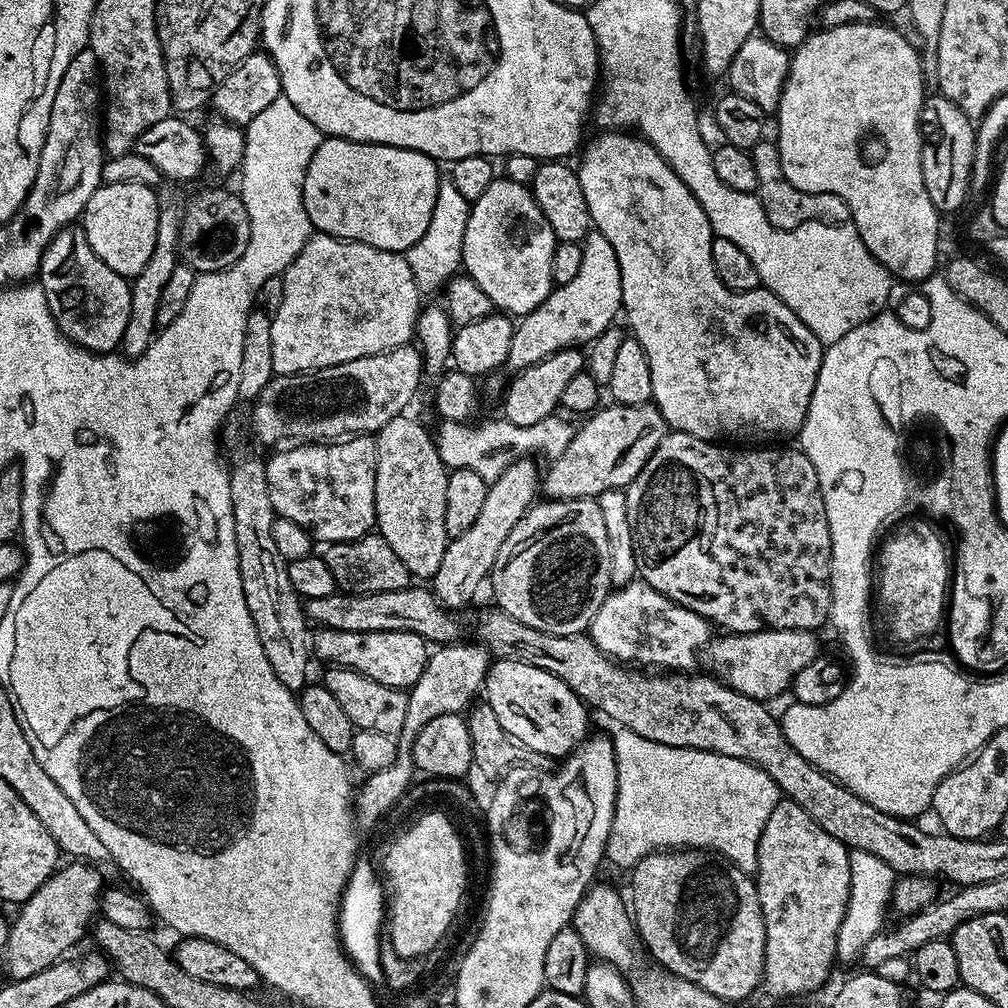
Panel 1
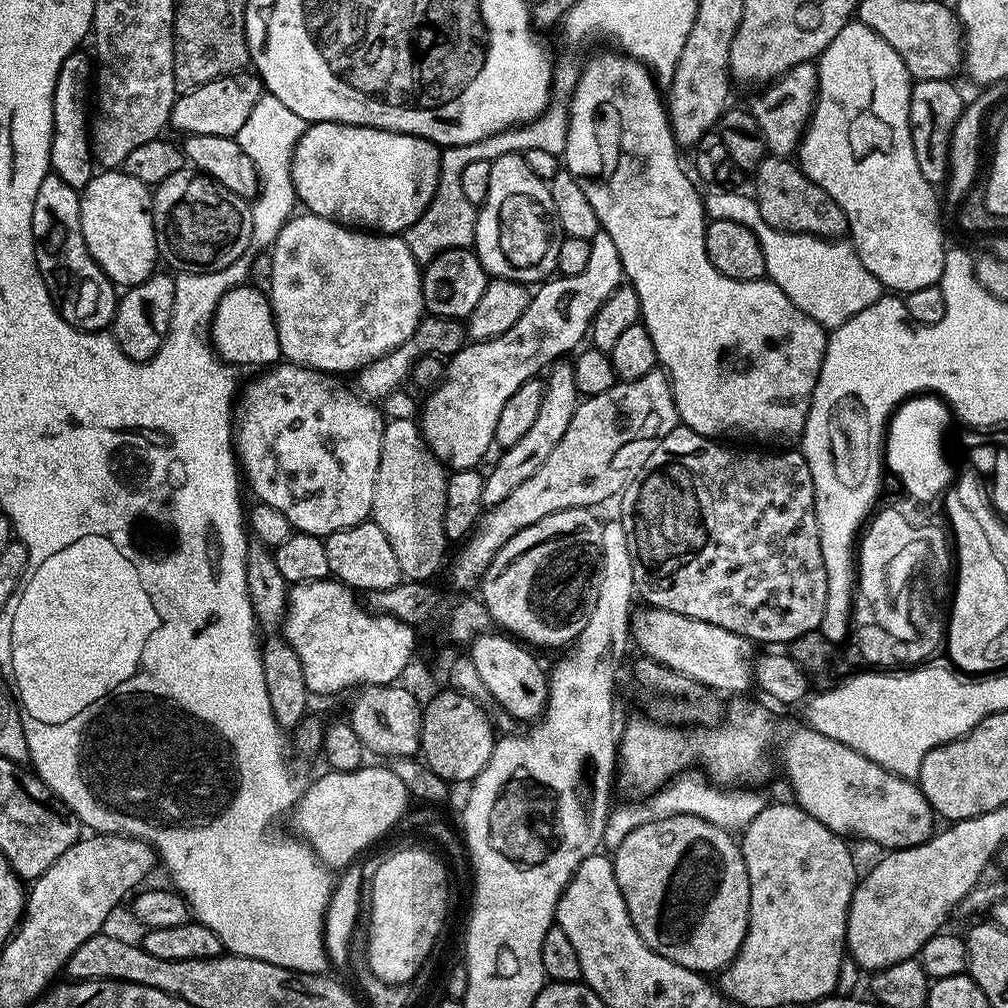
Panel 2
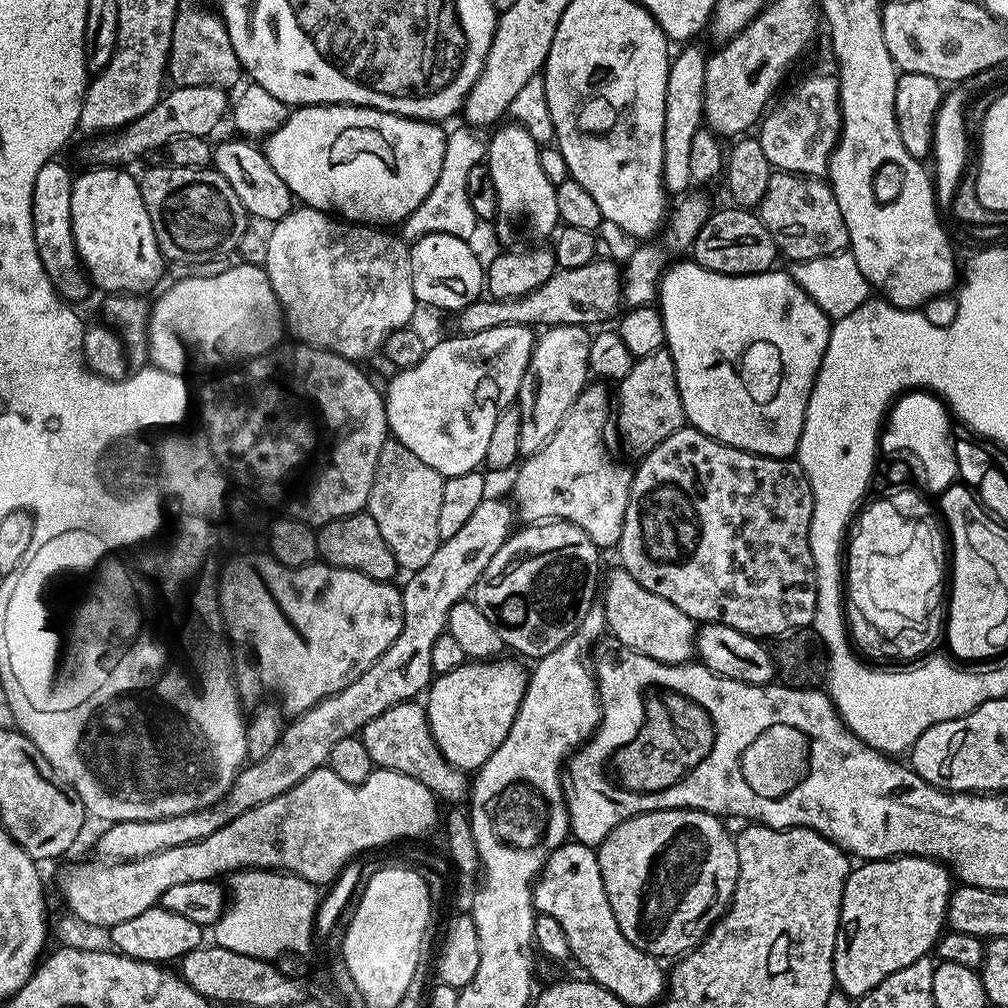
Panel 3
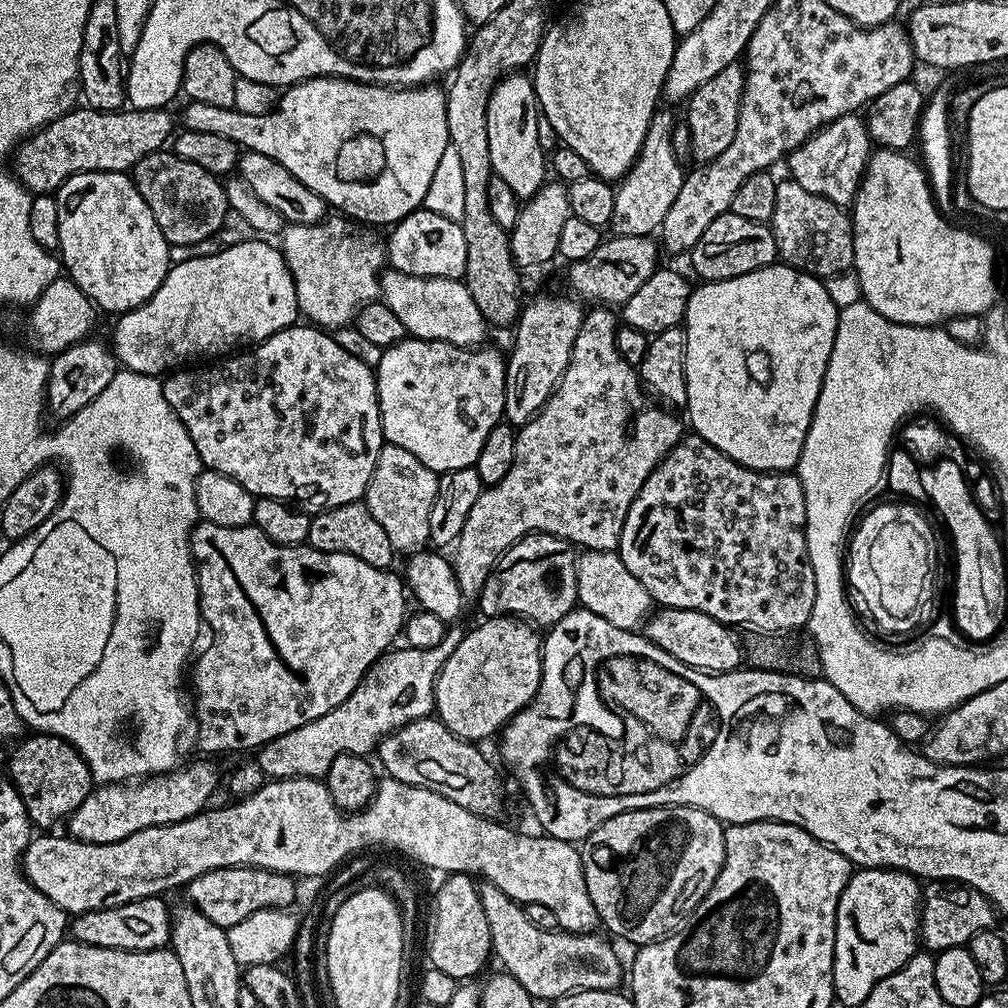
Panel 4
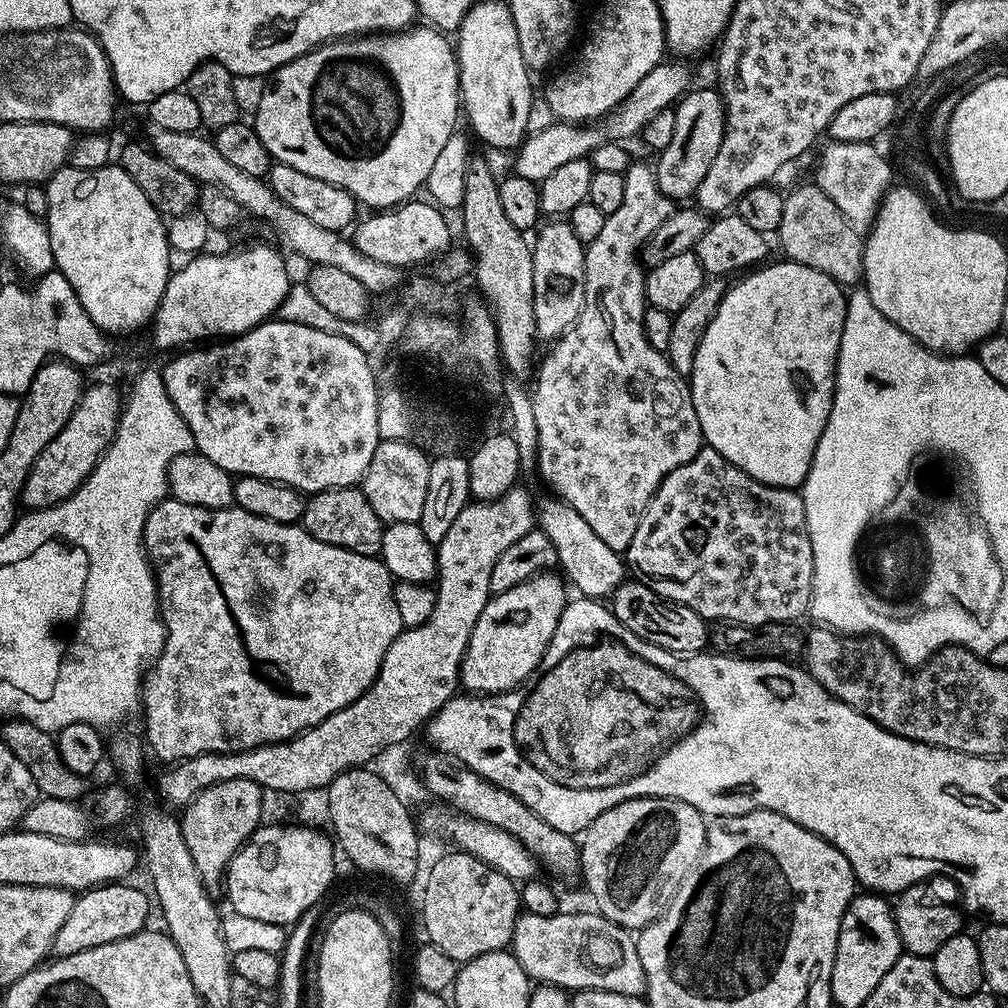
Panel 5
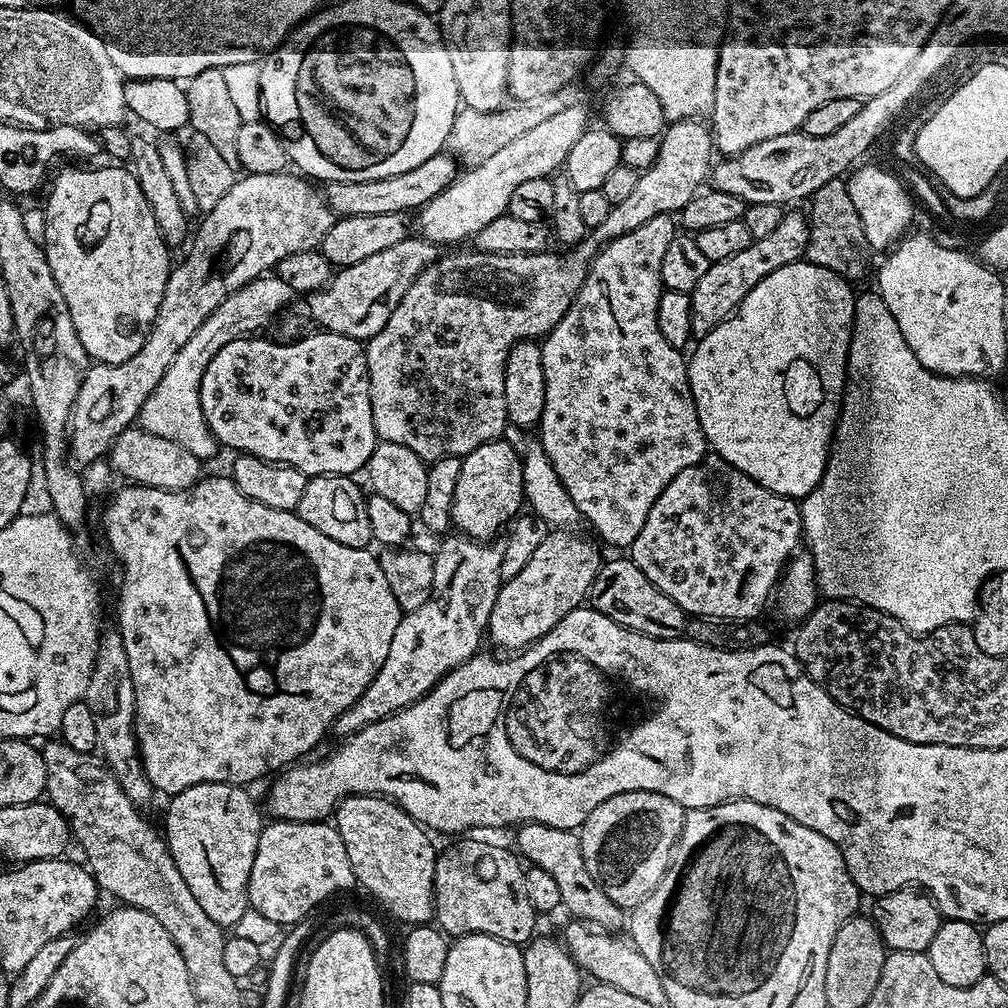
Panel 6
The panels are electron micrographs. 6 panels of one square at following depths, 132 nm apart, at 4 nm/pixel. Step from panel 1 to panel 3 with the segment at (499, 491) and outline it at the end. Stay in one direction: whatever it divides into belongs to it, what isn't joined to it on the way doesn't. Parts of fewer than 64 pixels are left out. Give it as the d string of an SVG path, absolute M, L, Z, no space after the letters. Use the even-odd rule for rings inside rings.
M553 324L537 335L526 374L520 383L518 407L521 445L545 444L558 430L562 418L566 418L570 406L574 406L578 394L588 387L592 337L593 333L582 324Z

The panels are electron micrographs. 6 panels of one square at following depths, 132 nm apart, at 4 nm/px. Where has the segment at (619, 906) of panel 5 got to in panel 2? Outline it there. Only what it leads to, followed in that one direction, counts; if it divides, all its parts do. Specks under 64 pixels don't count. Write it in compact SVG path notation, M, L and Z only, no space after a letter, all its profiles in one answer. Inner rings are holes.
M697 816L648 818L645 819L643 824L640 824L634 830L630 830L630 834L626 834L626 838L622 838L622 842L614 850L611 861L614 866L614 878L622 890L622 898L626 902L626 910L634 922L634 930L638 930L642 942L646 942L646 946L650 950L662 954L662 958L670 958L670 962L678 962L678 966L682 966L686 970L701 974L709 974L708 972L716 974L731 964L732 959L736 957L742 942L746 938L746 930L748 929L750 878L746 874L746 862L744 861L744 855L740 853L737 837L729 829L714 826Z

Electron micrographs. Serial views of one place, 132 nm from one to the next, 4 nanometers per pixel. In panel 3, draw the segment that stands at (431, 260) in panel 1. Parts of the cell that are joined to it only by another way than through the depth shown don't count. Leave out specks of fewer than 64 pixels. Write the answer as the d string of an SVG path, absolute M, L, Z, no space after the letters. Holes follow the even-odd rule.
M467 126L459 127L447 133L442 170L438 173L438 182L434 182L434 190L430 190L422 203L402 221L405 241L411 242L426 234L454 234L463 240L473 239L478 221L470 206L470 194L466 194L466 178L470 178L470 170L485 159L486 140L480 137L483 135L479 131Z

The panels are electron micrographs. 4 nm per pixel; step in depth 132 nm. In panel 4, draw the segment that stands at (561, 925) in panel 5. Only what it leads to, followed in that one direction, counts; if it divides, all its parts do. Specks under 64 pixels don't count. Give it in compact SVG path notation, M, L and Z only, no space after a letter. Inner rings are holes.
M488 881L478 886L482 908L490 926L493 955L503 964L509 976L522 983L534 1000L551 1002L571 992L619 989L620 979L625 979L626 968L620 965L620 956L612 949L611 939L603 940L596 932L566 932L539 928L525 916L516 901L502 893Z

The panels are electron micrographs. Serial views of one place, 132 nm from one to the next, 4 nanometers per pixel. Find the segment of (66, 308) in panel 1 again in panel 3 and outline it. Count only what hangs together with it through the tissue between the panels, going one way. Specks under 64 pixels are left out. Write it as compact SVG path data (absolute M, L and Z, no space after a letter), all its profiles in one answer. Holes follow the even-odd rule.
M59 159L48 160L38 170L38 178L34 178L34 190L32 191L32 225L34 226L34 246L38 246L38 258L42 258L42 266L50 278L50 282L56 287L56 293L63 300L77 302L88 296L90 281L87 272L80 263L80 255L74 242L74 230L70 218L70 194L72 193L73 173L68 173L64 164L59 164Z

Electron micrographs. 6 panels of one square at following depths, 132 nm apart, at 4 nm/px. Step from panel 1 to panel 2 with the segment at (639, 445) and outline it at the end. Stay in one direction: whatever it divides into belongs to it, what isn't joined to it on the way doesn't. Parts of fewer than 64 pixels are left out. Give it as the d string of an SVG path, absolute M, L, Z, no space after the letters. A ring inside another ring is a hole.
M663 370L642 374L642 378L619 381L602 394L594 394L581 399L574 410L574 418L570 418L570 426L566 426L566 434L562 434L558 446L550 450L546 462L542 462L542 466L538 466L538 470L534 470L534 474L530 474L530 478L526 478L522 486L510 490L505 500L491 505L483 513L482 519L477 523L471 535L463 541L464 549L457 554L456 561L452 564L453 582L460 587L460 590L475 589L484 571L496 557L496 551L506 542L510 542L510 538L514 538L514 534L518 534L526 526L534 526L534 522L567 508L591 509L592 504L600 504L611 496L619 497L628 487L629 477L619 476L616 473L616 452L622 451L627 444L638 443L639 440L655 442L662 439L677 428L679 419L680 415L672 393L672 381Z

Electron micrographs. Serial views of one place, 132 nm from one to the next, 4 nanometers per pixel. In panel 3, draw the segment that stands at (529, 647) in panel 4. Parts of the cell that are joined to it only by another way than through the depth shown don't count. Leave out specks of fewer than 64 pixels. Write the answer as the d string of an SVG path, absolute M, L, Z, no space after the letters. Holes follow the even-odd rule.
M515 659L496 660L491 662L465 662L448 672L439 673L427 689L426 715L428 730L432 741L439 748L441 756L465 774L475 773L488 761L490 754L502 746L506 734L510 734L510 726L514 726L514 718L518 714L518 706L524 697L528 685L529 673Z

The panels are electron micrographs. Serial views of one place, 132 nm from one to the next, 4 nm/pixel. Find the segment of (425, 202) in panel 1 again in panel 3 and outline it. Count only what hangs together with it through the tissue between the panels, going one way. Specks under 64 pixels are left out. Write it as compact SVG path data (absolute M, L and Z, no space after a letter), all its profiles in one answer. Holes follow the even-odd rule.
M305 104L293 107L282 126L268 133L262 151L301 205L335 214L353 224L396 226L422 203L426 194L434 190L434 182L438 182L446 150L446 132L440 128L443 127L431 120L411 120L353 104Z

